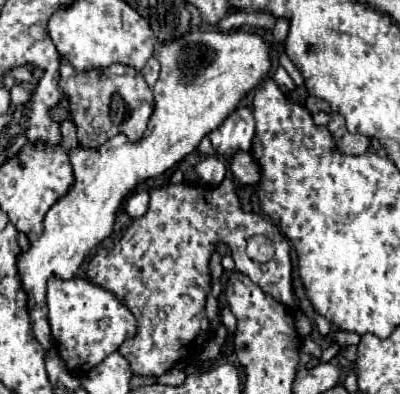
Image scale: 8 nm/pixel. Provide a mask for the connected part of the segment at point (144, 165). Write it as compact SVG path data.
M204 28L204 30L192 30L192 32L188 32L186 36L182 36L182 38L178 38L178 40L172 40L170 44L158 46L158 60L160 60L162 70L160 70L160 78L158 78L158 82L156 82L156 86L154 86L156 110L154 110L154 114L152 114L152 118L150 118L150 124L148 124L148 128L146 128L146 134L138 140L138 144L136 144L136 142L130 142L130 138L128 138L126 134L116 134L114 138L110 138L108 142L104 142L104 144L102 144L100 148L96 148L96 150L90 150L90 148L74 148L74 150L70 152L70 162L72 162L72 172L74 172L74 184L72 184L72 188L68 190L68 194L64 194L64 196L48 210L48 214L46 214L46 218L44 218L44 228L42 228L40 236L32 238L30 248L28 248L26 252L20 252L20 254L18 254L18 276L20 276L22 290L24 290L26 296L28 296L30 322L32 322L32 314L44 316L44 318L46 318L46 328L48 328L50 338L52 338L52 332L50 332L48 312L46 312L46 284L48 284L48 280L50 280L50 278L60 278L60 280L70 280L70 278L74 278L74 274L76 274L76 270L80 268L80 264L84 262L86 254L88 254L98 242L102 242L106 236L110 236L112 226L114 226L114 218L116 218L116 210L120 208L120 204L124 202L124 198L132 192L132 188L134 188L136 184L144 182L144 180L148 180L148 178L154 178L154 176L164 174L168 168L172 168L174 164L178 164L184 156L192 154L192 152L198 148L200 140L202 140L206 134L210 134L214 128L218 128L218 126L222 124L222 120L236 108L236 104L240 102L240 98L242 98L246 92L250 92L252 88L256 88L256 86L260 84L260 80L262 80L262 78L268 74L268 70L270 70L270 46L268 46L258 34L248 34L248 32L224 34L224 32L218 32L218 30L208 30L208 28Z

